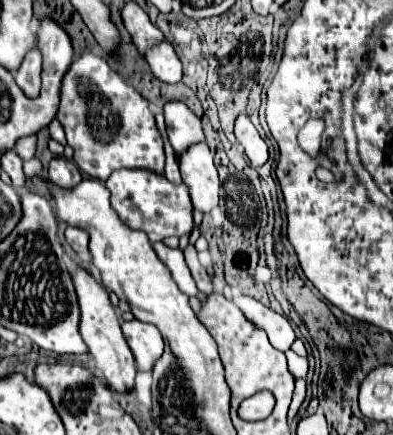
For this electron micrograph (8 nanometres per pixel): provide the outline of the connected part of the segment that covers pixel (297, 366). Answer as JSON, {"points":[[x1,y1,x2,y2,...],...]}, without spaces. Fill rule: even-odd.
{"points":[[287,351,287,363,289,363,289,371,293,373,293,377,305,377,307,375,307,357,297,355,295,351]]}

